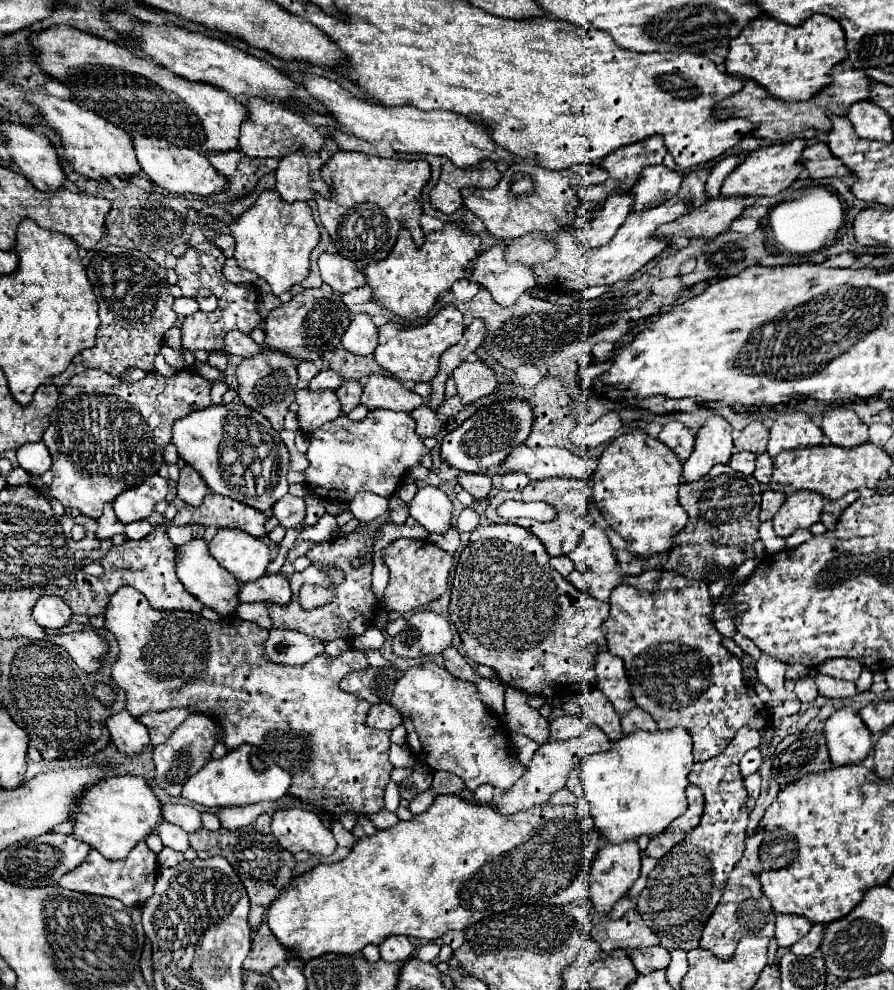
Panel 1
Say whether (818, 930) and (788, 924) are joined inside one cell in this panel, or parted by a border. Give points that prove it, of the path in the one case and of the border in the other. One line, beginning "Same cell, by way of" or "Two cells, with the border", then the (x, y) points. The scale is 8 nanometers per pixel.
Two cells, with the border (789, 948), (792, 945), (795, 945), (798, 941), (800, 941), (802, 937), (808, 936), (810, 929), (813, 927), (813, 924)

